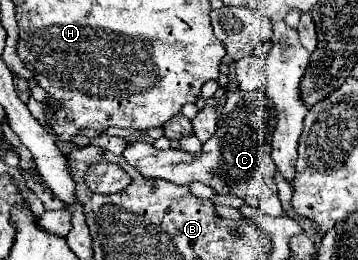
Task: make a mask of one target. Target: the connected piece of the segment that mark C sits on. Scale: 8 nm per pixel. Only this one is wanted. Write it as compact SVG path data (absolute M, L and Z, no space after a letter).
M230 89L226 103L218 115L216 133L202 145L198 155L182 149L156 149L148 141L132 141L124 149L124 159L138 169L148 179L164 179L176 185L188 185L200 181L212 187L220 195L234 195L244 199L248 205L256 207L260 213L278 217L284 209L278 201L278 189L274 183L274 163L270 157L272 127L276 125L276 115L264 99L264 91L240 93Z

